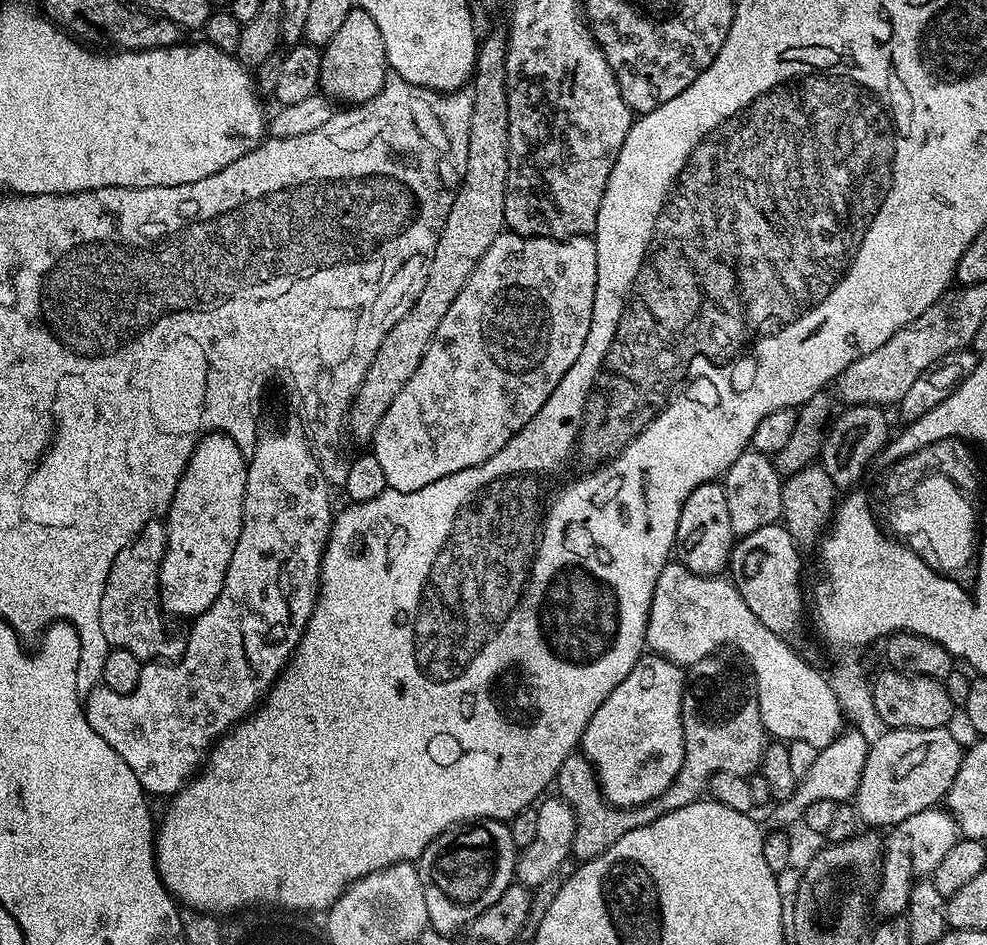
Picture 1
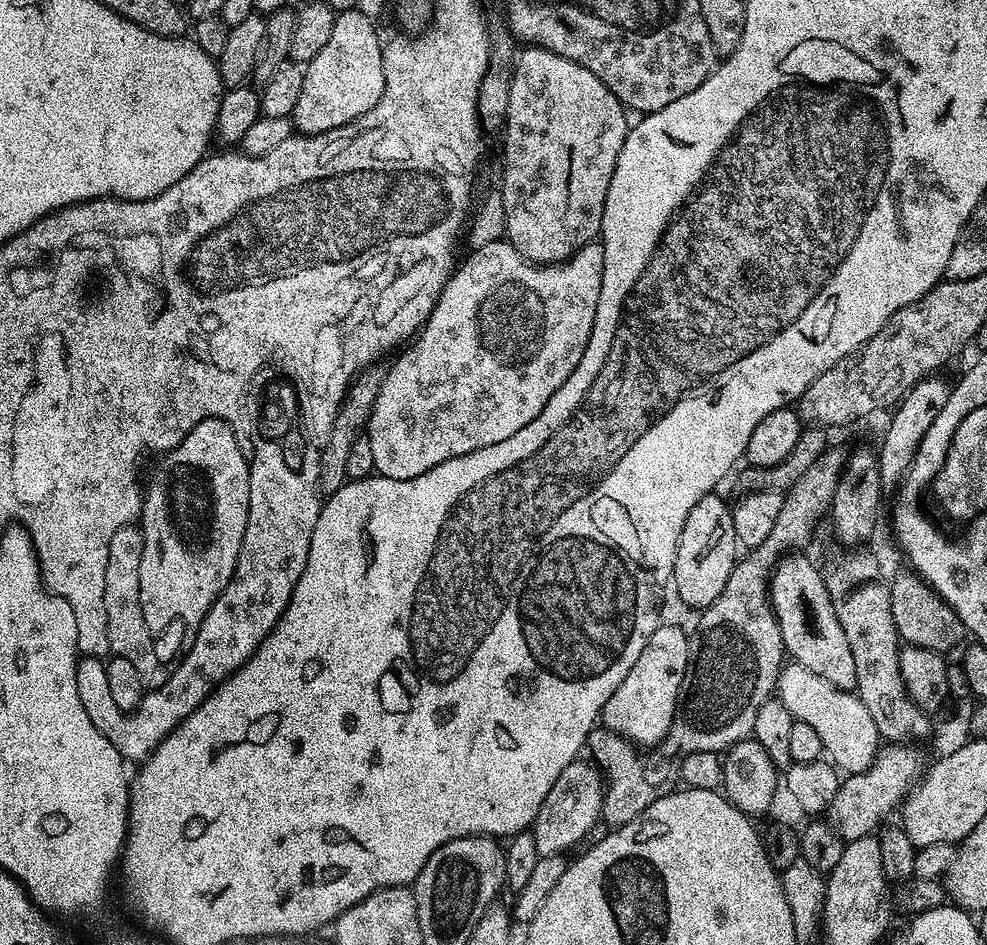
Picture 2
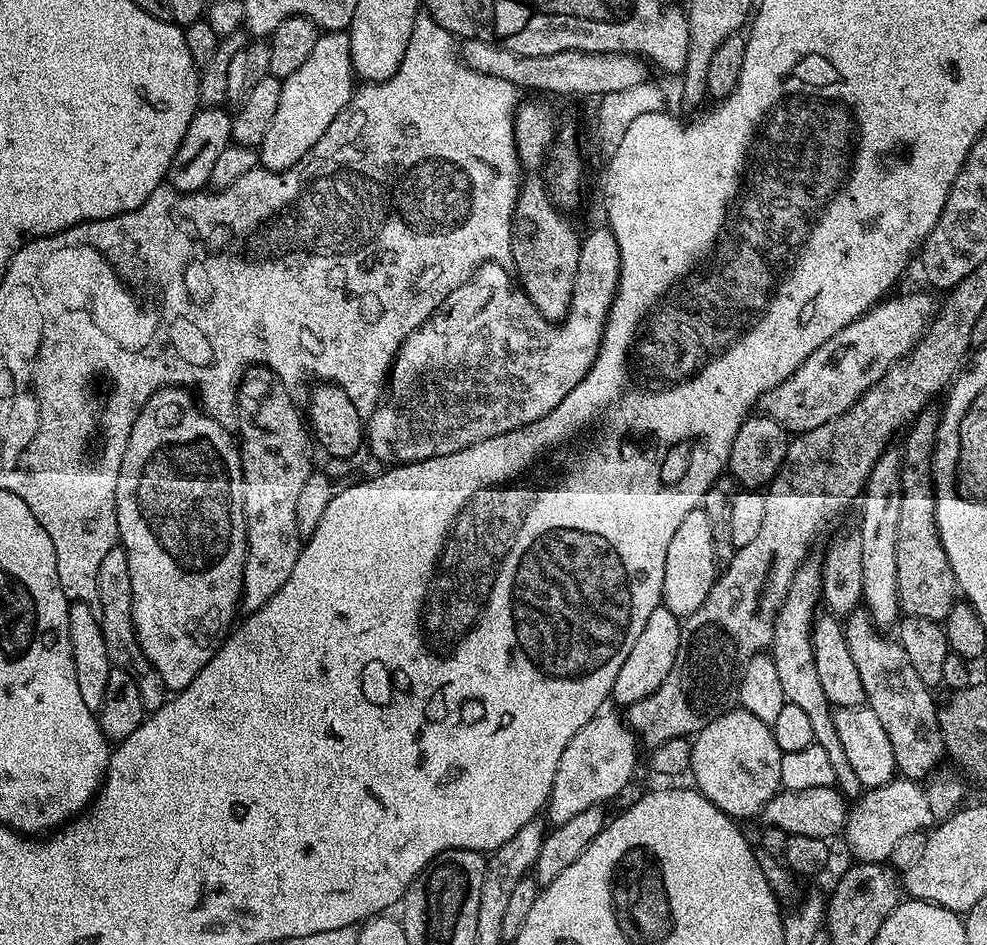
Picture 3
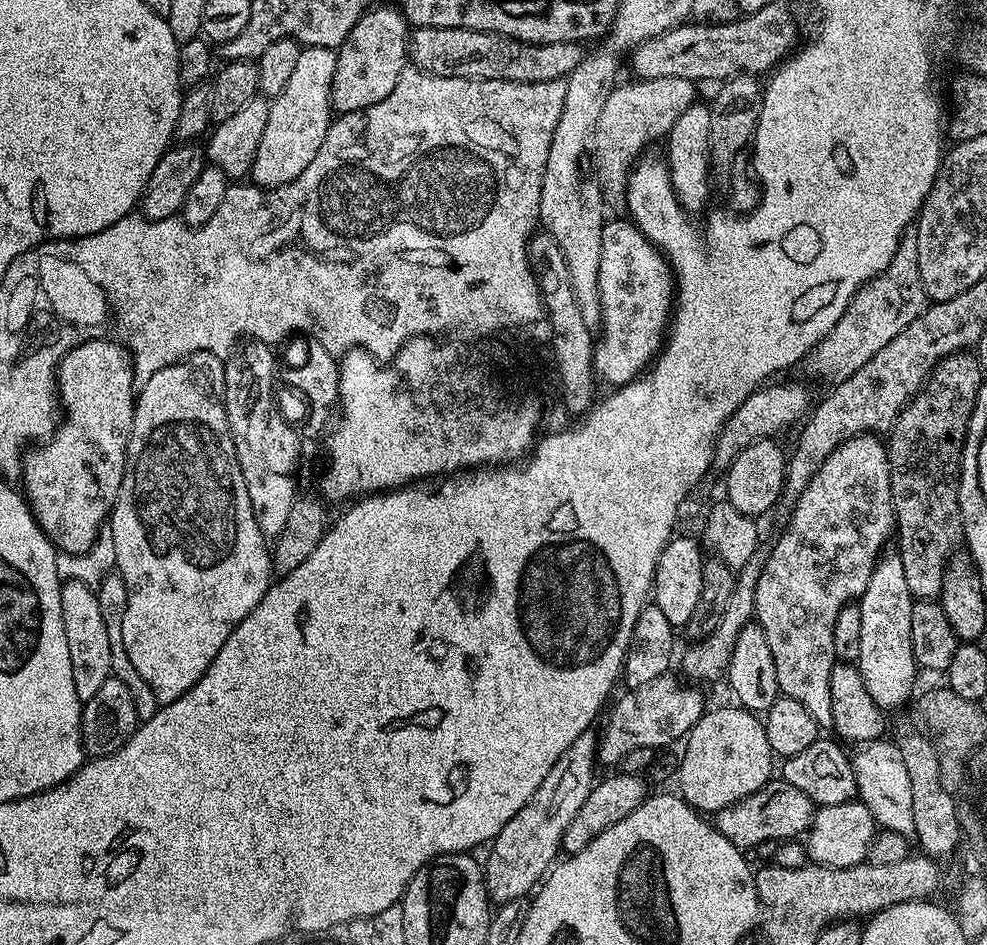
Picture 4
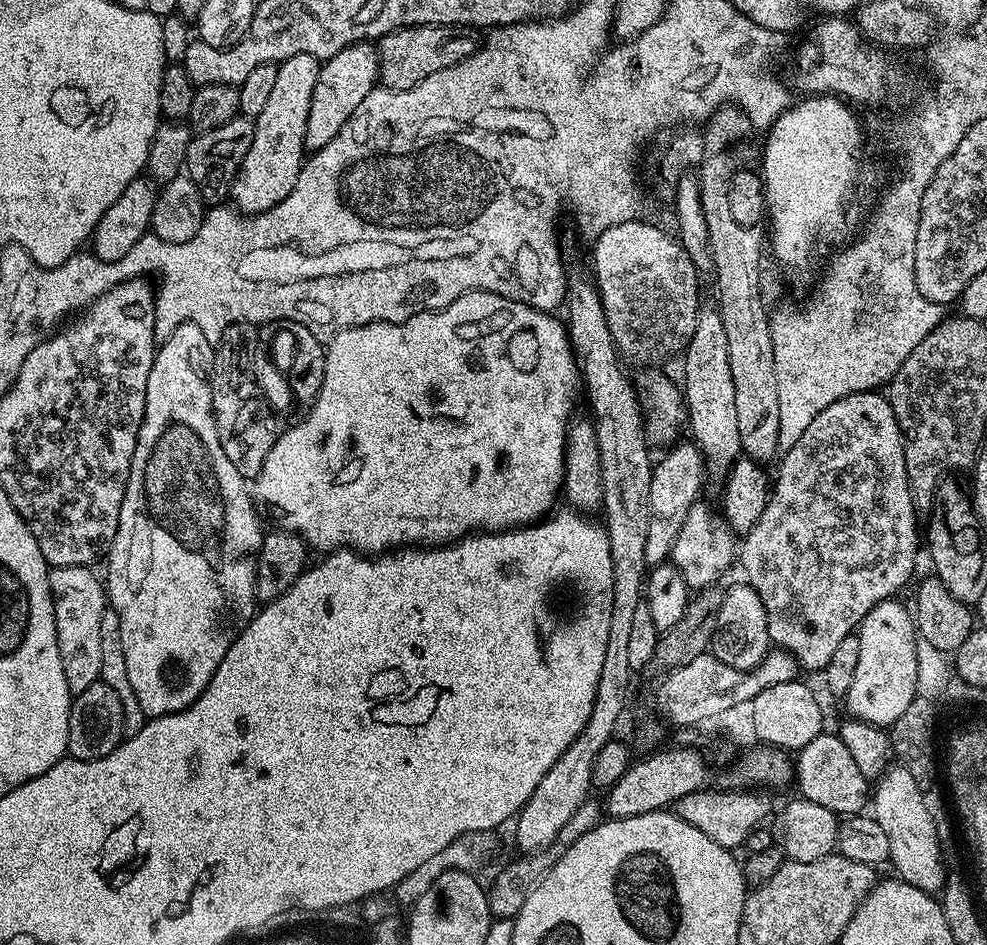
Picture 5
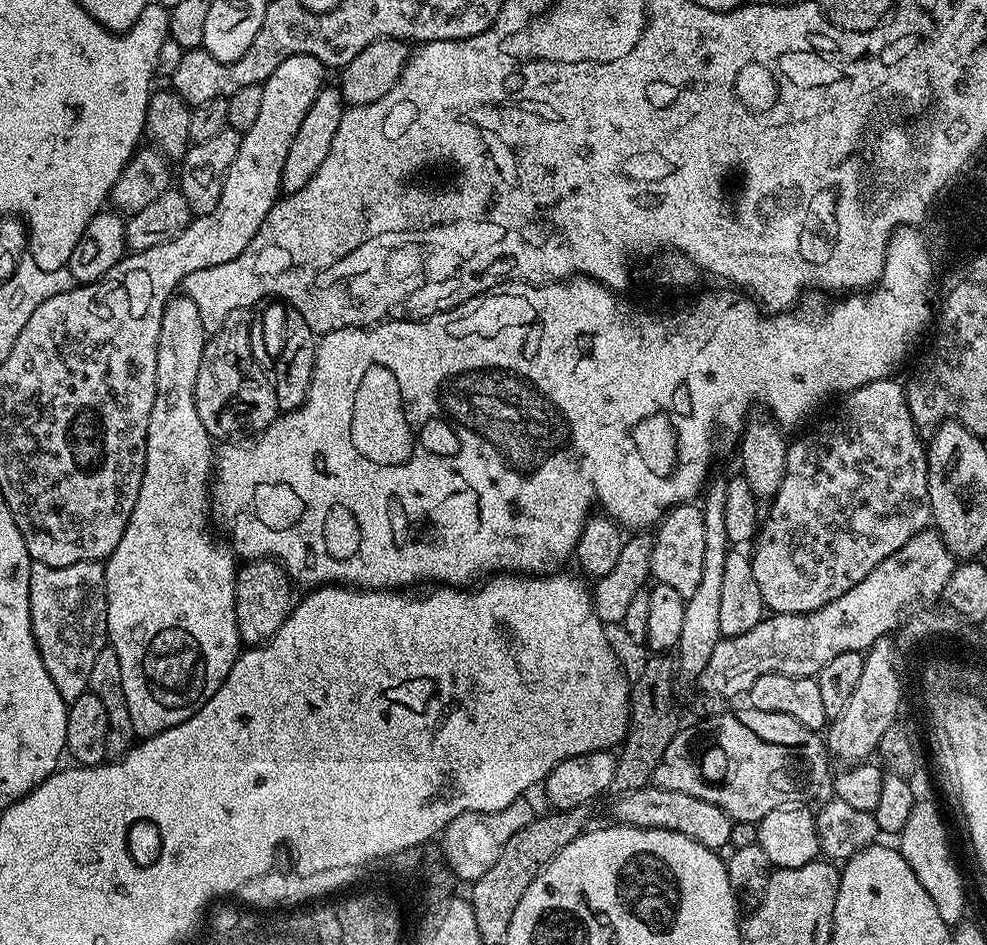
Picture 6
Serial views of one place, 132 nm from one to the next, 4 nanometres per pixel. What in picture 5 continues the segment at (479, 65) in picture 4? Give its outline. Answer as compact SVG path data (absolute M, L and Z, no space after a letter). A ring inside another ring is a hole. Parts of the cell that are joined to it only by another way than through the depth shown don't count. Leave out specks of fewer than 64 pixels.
M415 24L412 28L399 28L390 34L380 37L378 51L380 53L379 83L385 88L394 90L410 90L418 86L430 74L438 74L438 70L454 66L467 56L476 53L477 33L463 26L446 24Z

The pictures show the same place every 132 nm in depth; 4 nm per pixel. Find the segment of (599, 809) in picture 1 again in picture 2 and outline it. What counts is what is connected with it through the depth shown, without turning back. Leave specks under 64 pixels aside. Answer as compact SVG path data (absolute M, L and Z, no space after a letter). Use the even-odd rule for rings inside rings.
M836 446L829 447L828 451L822 454L822 458L818 458L818 462L814 462L814 466L810 466L810 470L806 470L806 474L802 474L802 478L798 478L798 482L794 482L794 486L783 493L784 501L782 510L778 514L778 522L774 522L774 530L770 530L766 542L762 542L762 546L744 554L748 556L741 555L737 559L730 579L722 589L722 594L718 594L718 598L714 598L710 607L699 613L700 621L696 624L696 633L693 631L688 641L686 674L682 678L672 725L659 747L649 751L645 755L649 756L643 760L642 757L636 756L637 745L625 736L619 736L617 732L611 732L603 726L592 729L588 736L586 752L587 755L592 755L589 756L591 763L599 768L601 776L604 777L604 801L600 814L603 823L609 824L607 826L609 829L621 828L626 822L638 818L638 814L642 814L646 806L658 802L658 798L673 791L672 776L674 780L678 772L678 761L681 758L699 752L724 754L736 744L752 736L758 710L777 691L780 670L786 663L782 630L772 612L770 599L772 570L781 556L804 550L804 547L811 542L812 535L816 532L816 523L823 516L825 519L826 513L831 509L845 459L845 453L840 453Z

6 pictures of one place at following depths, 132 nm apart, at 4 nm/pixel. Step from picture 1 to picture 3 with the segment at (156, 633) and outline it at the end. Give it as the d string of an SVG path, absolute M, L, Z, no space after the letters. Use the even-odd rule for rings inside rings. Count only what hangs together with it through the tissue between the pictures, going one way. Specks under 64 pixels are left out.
M117 546L110 550L110 554L106 554L106 559L98 570L98 614L100 617L98 632L102 637L103 651L107 652L109 661L115 667L129 672L138 682L138 694L142 694L142 706L145 713L151 714L157 712L169 700L170 693L168 687L162 682L162 674L158 674L158 670L154 670L154 666L148 661L146 654L142 654L142 646L138 642L136 627L132 621L133 606L134 598L132 597L132 587L130 586L130 558L126 554L124 547Z

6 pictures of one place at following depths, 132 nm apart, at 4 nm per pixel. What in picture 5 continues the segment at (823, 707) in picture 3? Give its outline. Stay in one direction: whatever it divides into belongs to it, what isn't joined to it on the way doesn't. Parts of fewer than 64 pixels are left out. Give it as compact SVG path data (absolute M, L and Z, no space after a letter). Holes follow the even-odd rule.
M879 391L855 392L822 410L806 431L802 438L794 442L794 446L784 453L784 461L780 469L774 472L774 487L772 496L766 502L766 510L762 510L762 518L754 522L749 532L743 533L742 543L738 548L738 564L744 567L743 579L762 598L762 606L766 606L766 622L768 623L768 639L777 649L784 649L798 663L804 672L819 673L830 662L834 650L842 638L853 635L864 623L866 614L875 604L893 599L896 591L907 582L916 568L916 555L922 552L922 528L916 525L918 513L916 503L910 490L910 482L906 478L906 454L904 453L904 439L898 426L898 418L894 418L894 410L890 406L887 395Z

